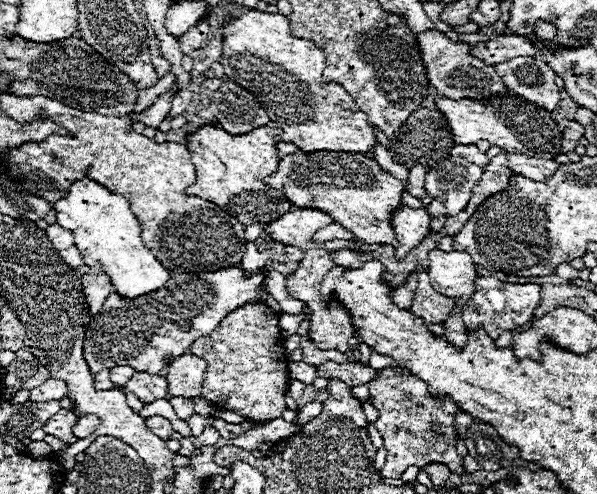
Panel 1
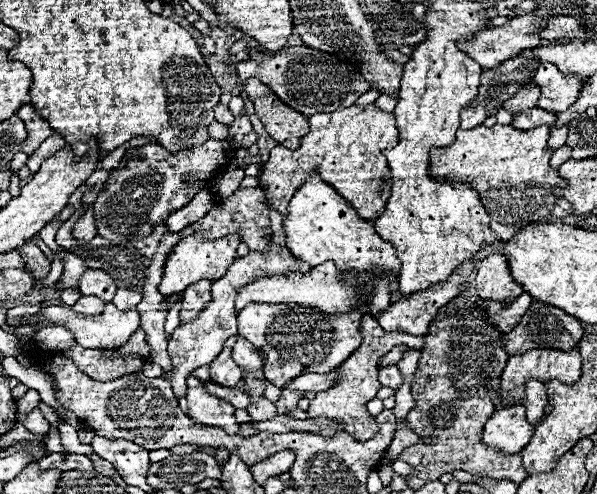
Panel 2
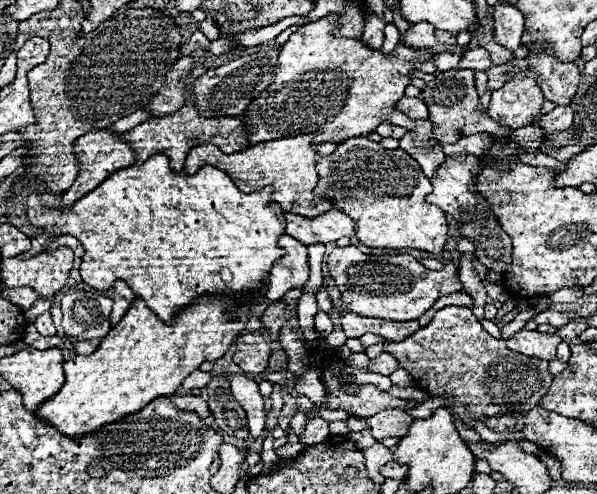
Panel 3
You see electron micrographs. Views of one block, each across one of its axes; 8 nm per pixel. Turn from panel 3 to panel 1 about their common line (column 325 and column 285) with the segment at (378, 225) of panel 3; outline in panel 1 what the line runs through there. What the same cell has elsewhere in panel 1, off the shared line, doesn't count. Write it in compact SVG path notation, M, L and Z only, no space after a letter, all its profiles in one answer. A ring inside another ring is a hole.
M300 150L294 156L282 158L278 172L266 178L266 184L282 190L286 200L294 202L298 208L326 210L326 214L330 214L334 222L346 226L356 240L366 244L390 244L394 248L400 246L392 228L392 216L394 210L402 206L404 182L364 154L328 150L308 154Z

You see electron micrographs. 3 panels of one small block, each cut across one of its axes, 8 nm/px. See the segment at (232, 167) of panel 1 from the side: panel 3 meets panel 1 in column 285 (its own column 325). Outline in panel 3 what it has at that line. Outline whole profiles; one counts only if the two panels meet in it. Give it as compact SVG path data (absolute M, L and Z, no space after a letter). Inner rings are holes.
M318 132L280 138L280 140L270 140L270 142L250 146L248 150L236 152L236 154L224 154L214 144L202 144L202 146L196 146L188 152L186 172L192 174L202 164L212 164L212 166L224 170L240 190L252 192L252 190L256 190L260 186L266 186L266 184L274 186L272 198L274 198L274 202L278 202L282 206L284 212L294 212L294 214L300 214L300 216L316 218L316 216L326 214L326 212L336 208L332 200L312 194L312 190L316 188L316 182L318 182L318 174L316 174L318 152L312 148L312 140L314 140L316 134Z

